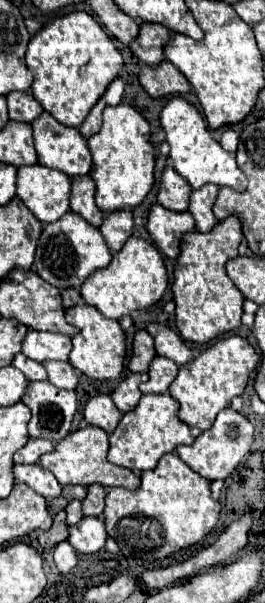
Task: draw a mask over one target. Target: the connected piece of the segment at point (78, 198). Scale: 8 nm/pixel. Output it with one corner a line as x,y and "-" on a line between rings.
90,176
72,178
72,196
70,196
72,212
80,214
88,224
98,228
104,220
104,212
96,206
94,192
96,192
96,184
92,182

